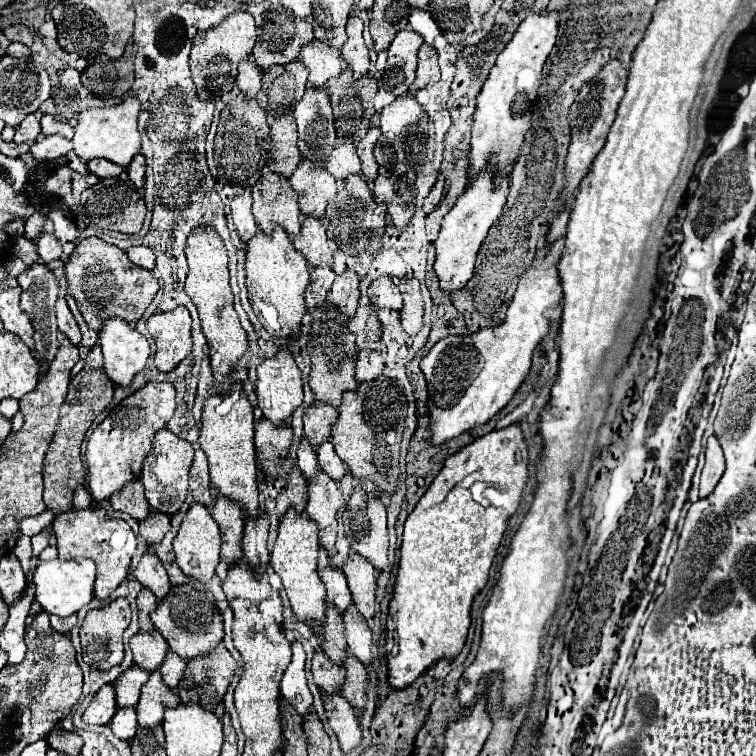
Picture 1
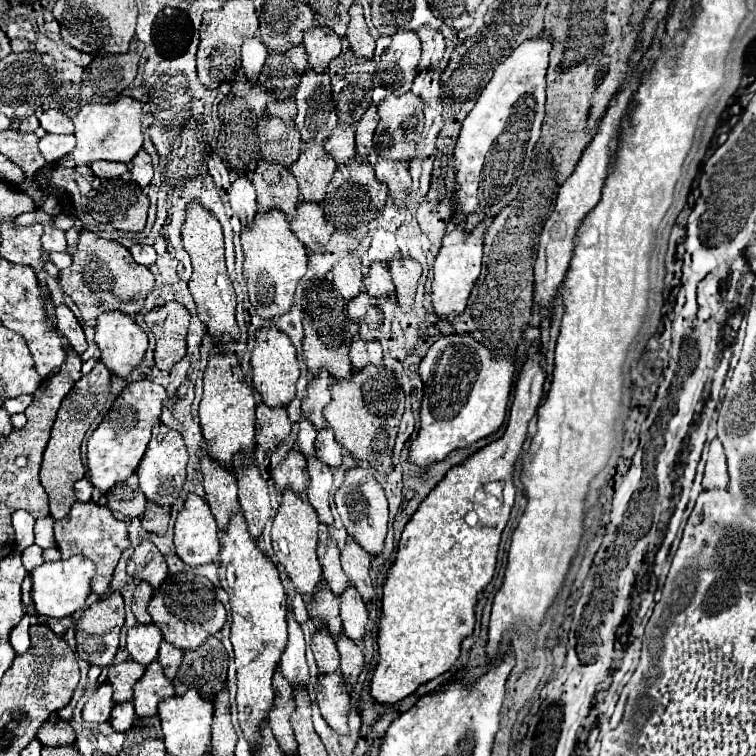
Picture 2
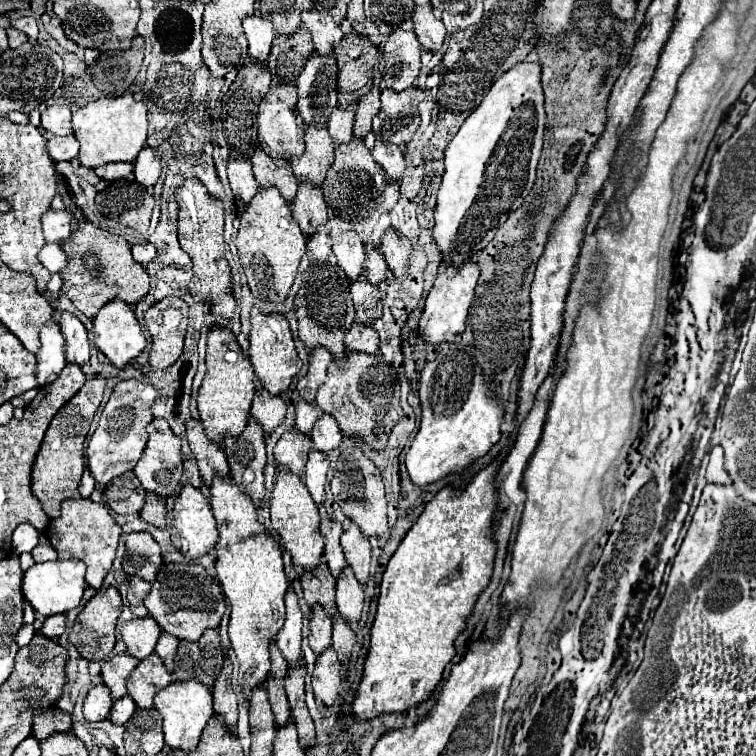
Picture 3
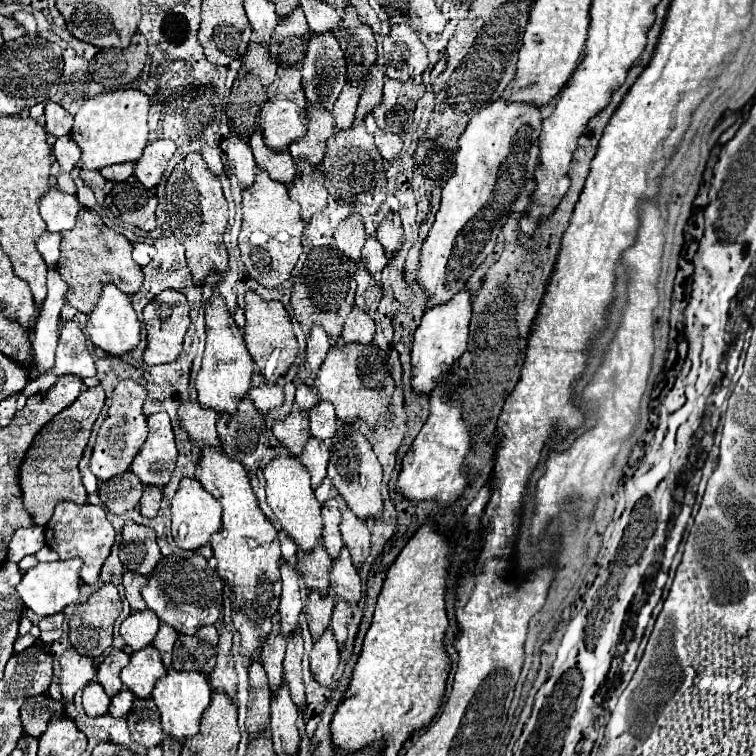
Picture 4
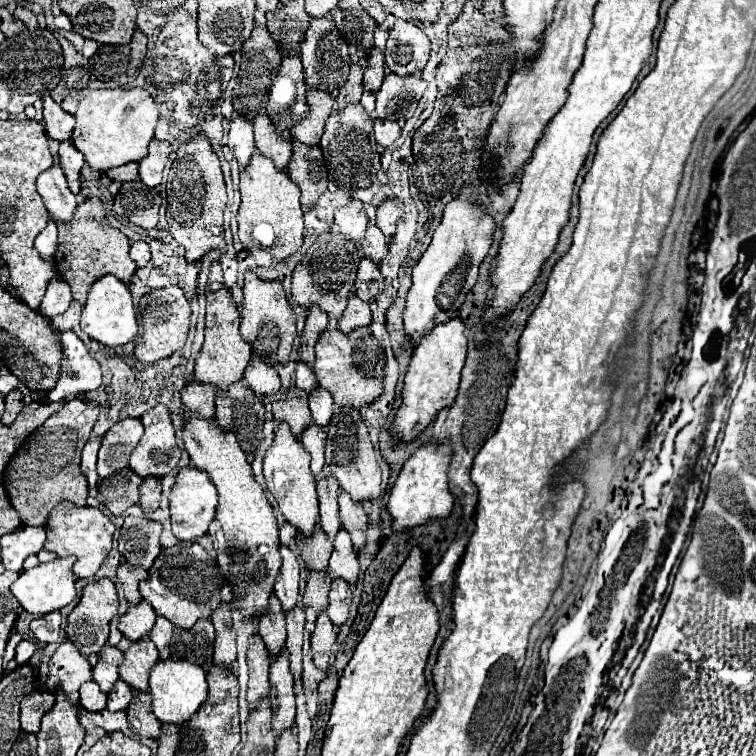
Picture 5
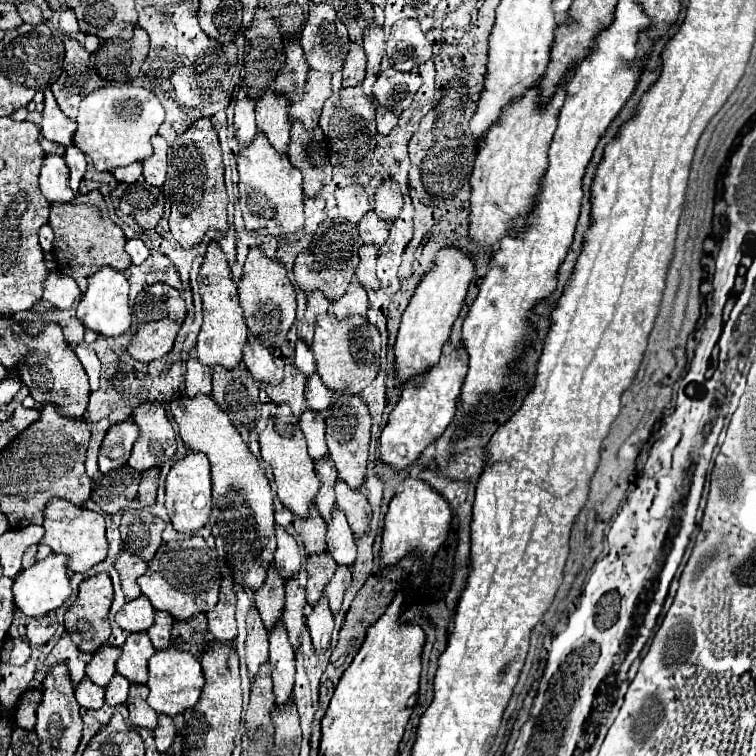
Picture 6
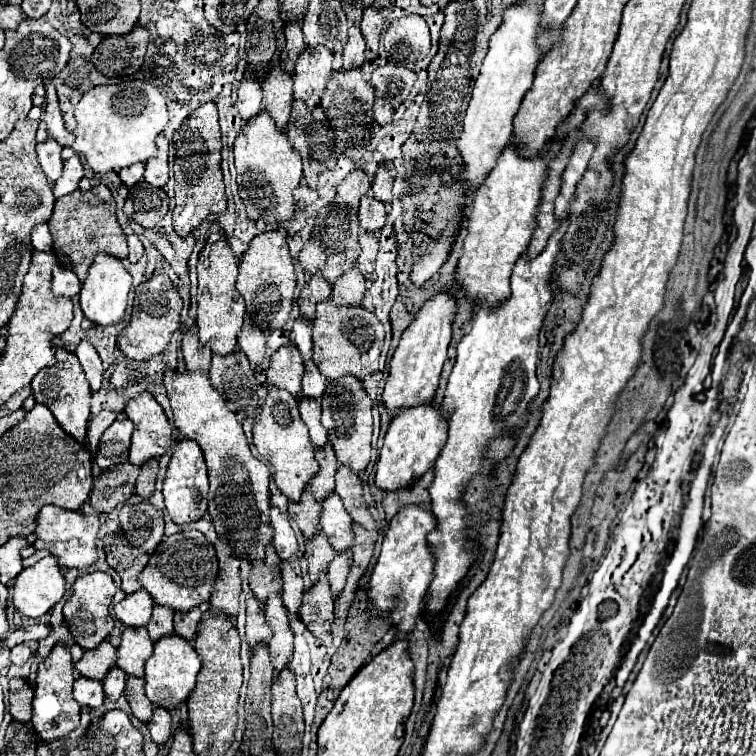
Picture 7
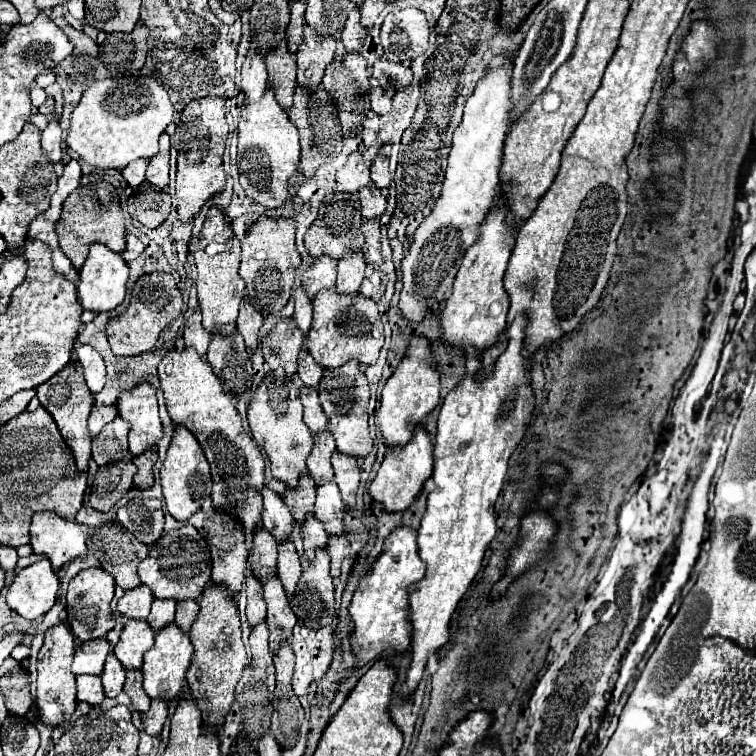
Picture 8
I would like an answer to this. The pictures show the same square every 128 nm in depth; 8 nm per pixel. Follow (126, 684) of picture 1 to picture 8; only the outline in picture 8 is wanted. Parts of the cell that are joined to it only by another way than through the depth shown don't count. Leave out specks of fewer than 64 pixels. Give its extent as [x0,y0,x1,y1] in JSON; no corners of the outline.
[72,638,110,674]

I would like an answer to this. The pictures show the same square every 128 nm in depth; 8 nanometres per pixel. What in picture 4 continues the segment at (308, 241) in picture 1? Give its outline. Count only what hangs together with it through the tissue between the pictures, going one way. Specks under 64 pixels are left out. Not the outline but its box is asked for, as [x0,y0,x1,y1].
[288,162,328,222]

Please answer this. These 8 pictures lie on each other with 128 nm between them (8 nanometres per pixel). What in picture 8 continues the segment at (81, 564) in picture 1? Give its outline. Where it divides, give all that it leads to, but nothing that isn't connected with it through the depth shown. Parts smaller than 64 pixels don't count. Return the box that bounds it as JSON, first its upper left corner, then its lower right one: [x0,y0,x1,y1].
[6,558,60,620]

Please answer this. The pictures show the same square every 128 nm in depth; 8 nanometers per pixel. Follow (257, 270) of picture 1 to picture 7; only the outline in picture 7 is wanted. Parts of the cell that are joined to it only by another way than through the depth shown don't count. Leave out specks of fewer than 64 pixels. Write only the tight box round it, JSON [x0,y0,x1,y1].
[234,110,302,220]

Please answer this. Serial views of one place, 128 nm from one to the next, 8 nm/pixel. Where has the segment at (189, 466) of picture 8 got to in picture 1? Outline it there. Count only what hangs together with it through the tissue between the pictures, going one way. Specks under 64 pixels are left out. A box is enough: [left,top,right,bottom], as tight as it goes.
[174,504,220,582]

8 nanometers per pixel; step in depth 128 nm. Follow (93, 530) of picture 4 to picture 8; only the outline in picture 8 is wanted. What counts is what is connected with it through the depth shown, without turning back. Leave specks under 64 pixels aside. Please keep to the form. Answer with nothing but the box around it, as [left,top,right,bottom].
[30,512,88,570]

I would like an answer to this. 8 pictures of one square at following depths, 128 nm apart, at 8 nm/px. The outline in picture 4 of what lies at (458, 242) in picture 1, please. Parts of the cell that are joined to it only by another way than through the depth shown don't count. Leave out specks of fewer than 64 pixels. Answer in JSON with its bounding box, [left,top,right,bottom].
[412,288,472,396]

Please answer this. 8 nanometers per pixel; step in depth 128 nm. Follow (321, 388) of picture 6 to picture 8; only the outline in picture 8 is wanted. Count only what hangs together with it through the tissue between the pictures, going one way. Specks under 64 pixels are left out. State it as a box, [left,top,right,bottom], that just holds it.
[298,350,322,386]

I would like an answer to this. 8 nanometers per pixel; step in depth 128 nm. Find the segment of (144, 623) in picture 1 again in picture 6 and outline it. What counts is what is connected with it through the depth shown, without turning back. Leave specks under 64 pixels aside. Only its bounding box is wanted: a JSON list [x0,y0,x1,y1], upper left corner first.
[114,550,146,600]

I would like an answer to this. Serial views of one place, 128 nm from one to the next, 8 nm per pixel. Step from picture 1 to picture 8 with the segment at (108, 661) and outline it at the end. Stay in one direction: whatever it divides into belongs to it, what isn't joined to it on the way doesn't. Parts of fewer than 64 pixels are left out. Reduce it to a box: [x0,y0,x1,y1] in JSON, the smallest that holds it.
[66,568,116,642]

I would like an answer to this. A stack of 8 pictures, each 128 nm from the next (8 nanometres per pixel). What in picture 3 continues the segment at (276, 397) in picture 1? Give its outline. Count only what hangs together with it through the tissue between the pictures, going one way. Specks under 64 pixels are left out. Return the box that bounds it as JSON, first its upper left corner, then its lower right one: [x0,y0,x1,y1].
[248,308,302,394]

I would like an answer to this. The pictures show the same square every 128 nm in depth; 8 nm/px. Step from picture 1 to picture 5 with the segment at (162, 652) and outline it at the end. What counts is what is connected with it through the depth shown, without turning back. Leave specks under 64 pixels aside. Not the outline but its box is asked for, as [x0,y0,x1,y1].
[118,600,156,642]

